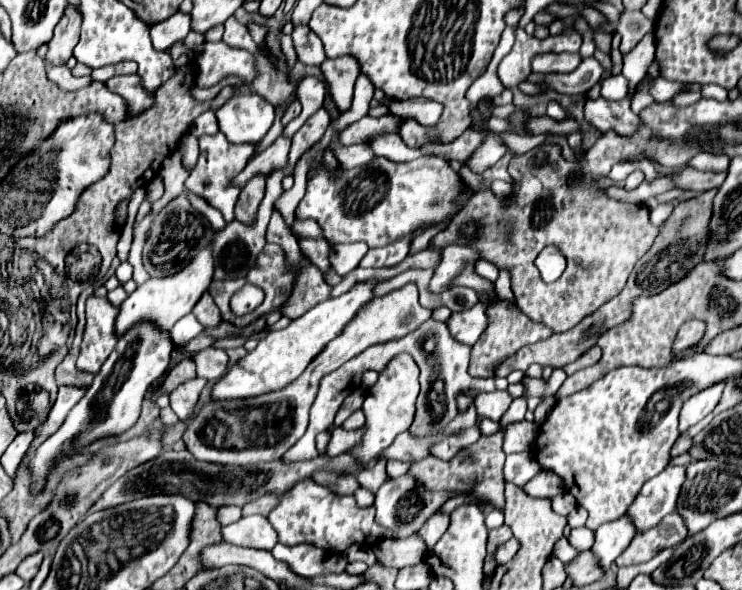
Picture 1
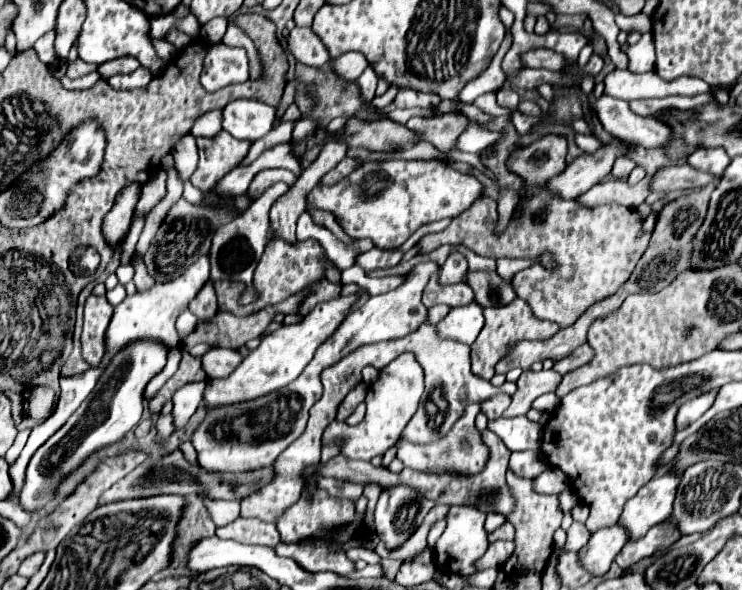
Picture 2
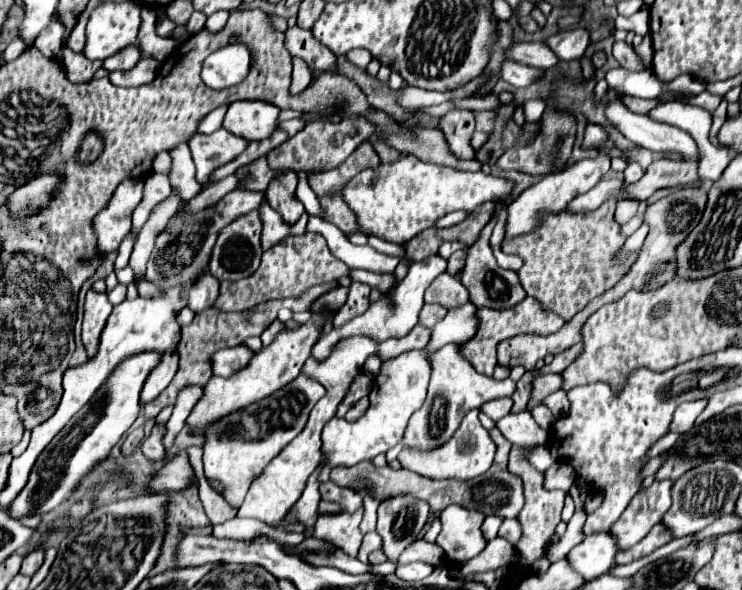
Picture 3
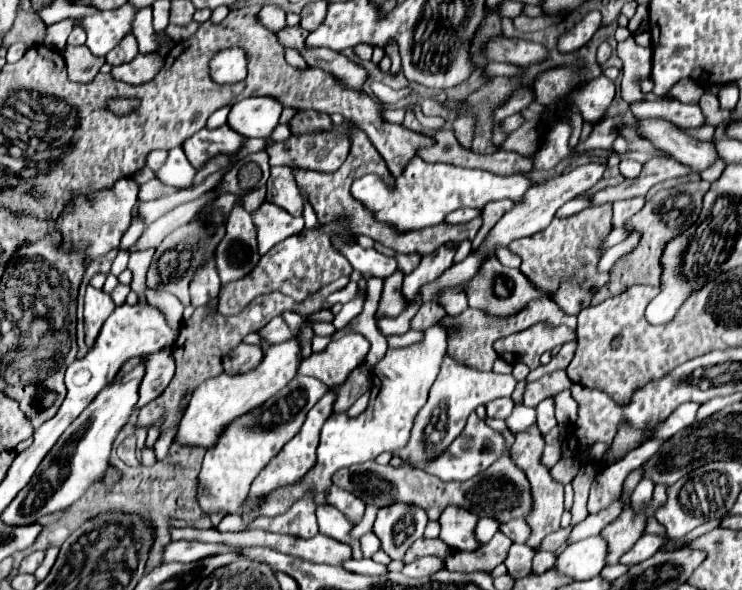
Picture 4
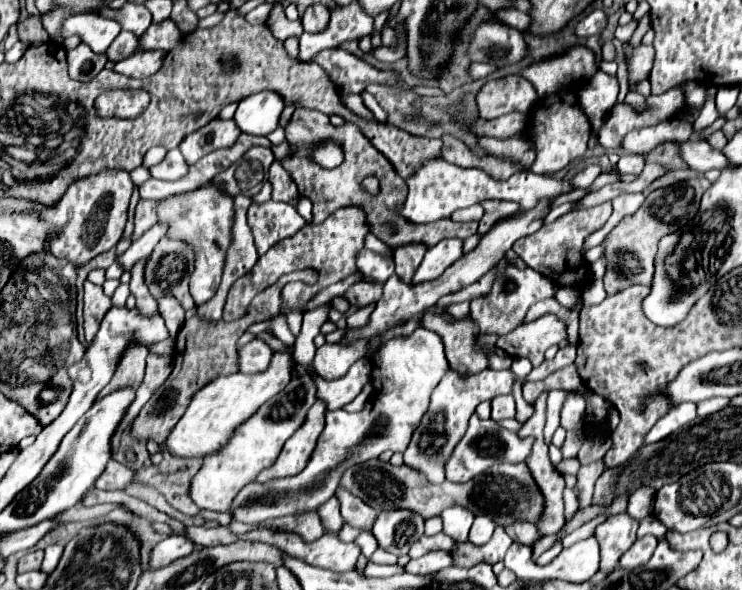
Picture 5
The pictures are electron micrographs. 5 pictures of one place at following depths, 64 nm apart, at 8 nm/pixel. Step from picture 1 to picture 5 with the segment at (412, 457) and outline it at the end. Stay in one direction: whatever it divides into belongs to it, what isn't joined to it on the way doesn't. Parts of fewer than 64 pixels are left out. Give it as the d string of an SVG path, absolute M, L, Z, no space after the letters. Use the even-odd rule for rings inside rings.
M472 414L464 438L454 448L454 454L450 456L450 460L446 464L446 478L450 482L468 482L474 476L486 472L494 464L526 462L526 458L532 452L532 444L534 444L532 436L520 438L518 432L510 432L508 428L500 426L496 420L492 420L492 418L490 420L480 420L476 414Z

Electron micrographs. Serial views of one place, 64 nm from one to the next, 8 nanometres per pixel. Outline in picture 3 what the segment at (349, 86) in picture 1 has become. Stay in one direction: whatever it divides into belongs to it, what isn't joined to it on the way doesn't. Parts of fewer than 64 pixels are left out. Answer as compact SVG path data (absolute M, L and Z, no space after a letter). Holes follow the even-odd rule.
M350 50L346 56L348 56L350 62L354 62L360 68L366 68L368 62L372 60L372 54L368 50Z

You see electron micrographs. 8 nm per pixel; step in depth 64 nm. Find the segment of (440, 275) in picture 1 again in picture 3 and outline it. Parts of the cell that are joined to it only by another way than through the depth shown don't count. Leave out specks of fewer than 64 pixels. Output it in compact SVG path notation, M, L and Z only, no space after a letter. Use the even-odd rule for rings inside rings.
M464 250L454 252L454 254L448 258L448 270L446 270L446 272L450 272L452 276L458 274L458 272L464 268L464 262L466 262L466 252L464 252Z

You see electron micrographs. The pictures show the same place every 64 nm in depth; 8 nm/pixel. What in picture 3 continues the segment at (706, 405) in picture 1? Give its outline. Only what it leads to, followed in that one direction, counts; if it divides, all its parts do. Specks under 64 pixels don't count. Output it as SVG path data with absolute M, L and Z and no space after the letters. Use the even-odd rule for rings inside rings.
M706 400L682 402L674 412L674 418L670 422L670 432L688 432L694 426L694 420L698 418L698 414L704 410L704 406L706 406Z

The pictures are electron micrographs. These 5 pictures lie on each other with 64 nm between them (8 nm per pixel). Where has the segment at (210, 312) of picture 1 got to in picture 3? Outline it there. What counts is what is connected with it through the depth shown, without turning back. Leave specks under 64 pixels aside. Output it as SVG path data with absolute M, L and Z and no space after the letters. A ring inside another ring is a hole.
M204 272L190 288L188 292L188 308L192 312L200 312L202 308L208 308L214 304L216 296L218 296L218 286L220 282L210 274Z

